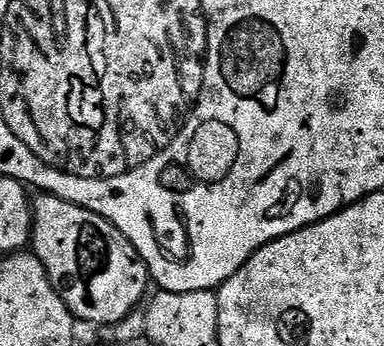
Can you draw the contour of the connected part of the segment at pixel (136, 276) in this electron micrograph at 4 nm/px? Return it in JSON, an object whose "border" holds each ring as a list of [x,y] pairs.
{"border":[[[39,193],[33,199],[33,216],[30,250],[45,265],[45,273],[53,289],[65,301],[76,320],[87,323],[107,323],[114,325],[126,318],[148,298],[149,276],[143,259],[133,249],[133,245],[105,217],[75,203],[65,201],[56,195]]]}

